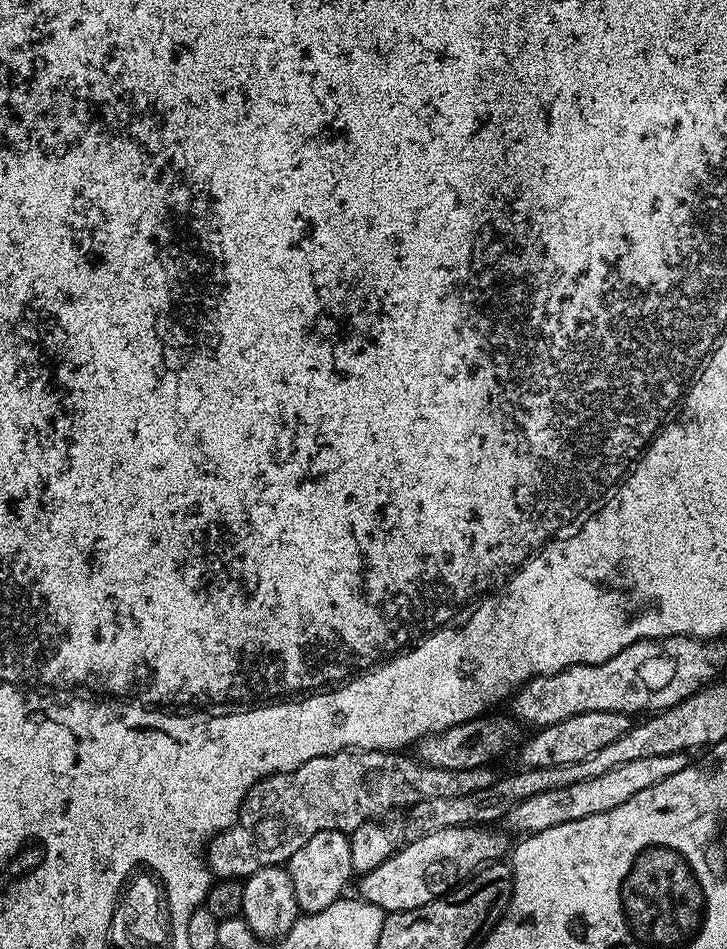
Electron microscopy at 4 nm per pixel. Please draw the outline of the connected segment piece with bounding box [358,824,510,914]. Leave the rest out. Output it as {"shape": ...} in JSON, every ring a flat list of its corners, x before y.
{"shape":[[467,824,434,830,417,840,409,839,408,845,405,848,404,845,397,847,392,856,382,862,382,866,374,866,374,870,359,877,358,896,361,900,378,906,386,914,426,906,426,902,446,895,481,866,499,861,503,857,500,855,509,851,507,838,496,830,492,826]]}

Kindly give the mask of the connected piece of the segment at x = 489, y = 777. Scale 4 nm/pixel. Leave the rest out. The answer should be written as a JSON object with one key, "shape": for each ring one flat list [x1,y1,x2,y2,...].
{"shape":[[345,750,315,756,293,772,279,772,249,788,235,824,207,845,206,863,213,877,221,880,247,878,259,868,284,866,314,834,326,830,351,833,367,820,380,820,395,808,404,810,426,798,474,794,498,779,492,770,488,766,474,770,435,768,396,750]]}

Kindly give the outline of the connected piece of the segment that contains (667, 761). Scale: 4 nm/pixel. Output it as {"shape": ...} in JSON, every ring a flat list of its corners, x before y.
{"shape":[[687,751,637,758,635,762,626,762,615,770,606,770,606,774,598,774,598,778,586,778,586,782,574,782,572,786,562,786,558,790,546,790,546,794,534,794,534,798,526,798,526,802,518,802,508,809,506,821,519,834,531,834,550,830,550,826,562,826,562,822,590,818,590,814,606,814,606,810,614,810,614,806,630,802,634,794,658,786,658,782,666,782,666,778,678,774,678,770,682,770,689,762]]}

